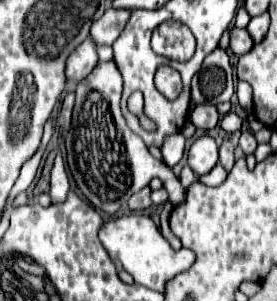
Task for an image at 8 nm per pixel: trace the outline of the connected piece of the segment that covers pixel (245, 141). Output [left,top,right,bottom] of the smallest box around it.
[239,130,257,154]

